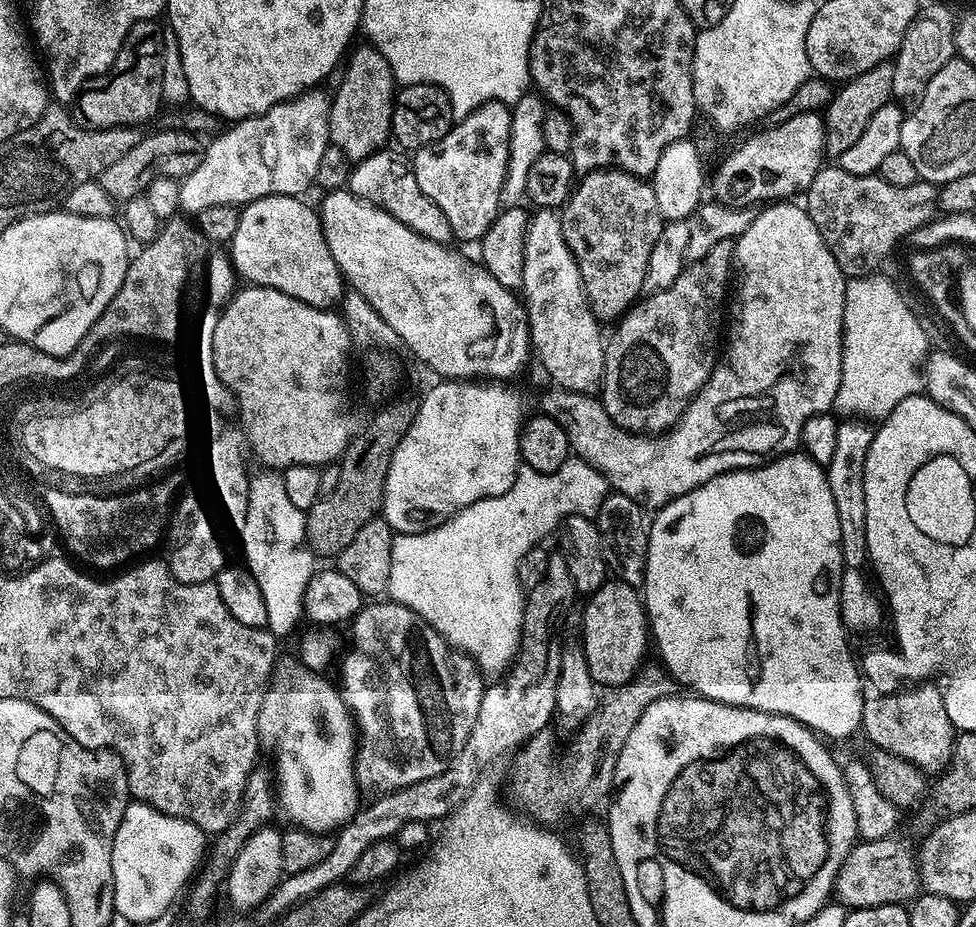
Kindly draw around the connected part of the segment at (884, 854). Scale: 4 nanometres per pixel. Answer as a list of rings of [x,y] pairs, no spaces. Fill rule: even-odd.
[[[861,841],[853,845],[837,876],[839,901],[850,910],[878,905],[908,904],[921,895],[922,887],[917,855],[908,844],[887,841]]]

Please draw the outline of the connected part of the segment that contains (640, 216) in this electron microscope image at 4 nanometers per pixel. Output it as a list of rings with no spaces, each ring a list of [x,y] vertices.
[[[615,166],[597,168],[579,181],[573,196],[562,209],[562,220],[564,237],[576,255],[593,312],[601,321],[619,321],[629,311],[627,308],[639,298],[640,291],[646,288],[650,254],[654,254],[654,246],[664,233],[666,221],[658,210],[658,198],[654,196],[651,183],[645,177],[623,172]]]

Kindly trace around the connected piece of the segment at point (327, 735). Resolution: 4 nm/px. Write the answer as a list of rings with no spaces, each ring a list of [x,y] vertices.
[[[281,663],[260,702],[260,738],[265,745],[276,744],[276,780],[278,808],[284,811],[289,825],[315,834],[332,834],[351,823],[361,807],[362,788],[357,784],[354,753],[358,736],[354,731],[354,713],[344,700],[341,689],[323,680],[323,675],[299,663]]]

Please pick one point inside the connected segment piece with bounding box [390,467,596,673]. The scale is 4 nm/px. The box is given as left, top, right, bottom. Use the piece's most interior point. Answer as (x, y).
(463, 578)

